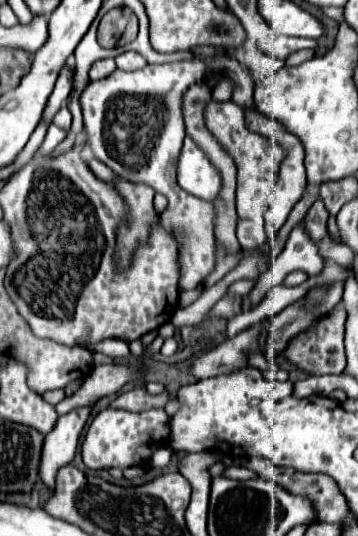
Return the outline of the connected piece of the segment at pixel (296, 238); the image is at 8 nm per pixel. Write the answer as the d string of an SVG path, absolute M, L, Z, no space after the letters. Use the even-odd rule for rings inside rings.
M297 225L287 243L285 249L281 251L281 255L273 261L273 265L255 281L251 293L247 295L247 303L243 303L245 309L253 309L257 307L263 297L267 295L267 291L275 285L281 285L283 279L295 271L301 269L305 271L309 277L311 275L319 275L323 269L323 259L317 253L317 245L305 235L305 231L301 231L301 225Z

